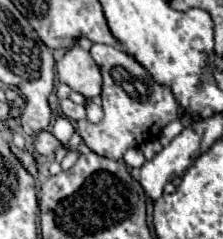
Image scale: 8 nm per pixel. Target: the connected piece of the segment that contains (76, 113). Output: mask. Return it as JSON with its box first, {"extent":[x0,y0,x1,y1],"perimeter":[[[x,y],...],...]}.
{"extent":[60,100,86,122],"perimeter":[[[60,100],[60,106],[62,106],[62,112],[72,120],[72,122],[76,122],[76,120],[80,120],[80,118],[86,118],[86,108],[84,106],[80,106],[80,104],[74,104],[72,100]]]}

